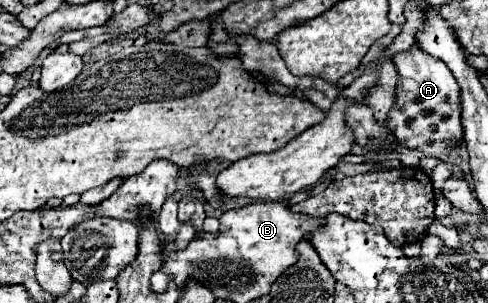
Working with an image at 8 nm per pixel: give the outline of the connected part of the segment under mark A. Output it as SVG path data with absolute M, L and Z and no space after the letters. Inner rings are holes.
M417 45L409 53L401 53L395 59L395 67L399 73L395 103L389 109L387 127L401 143L409 149L419 149L427 157L435 159L451 159L455 157L455 149L463 143L463 127L461 127L461 89L455 81L449 67L427 53L423 53Z

